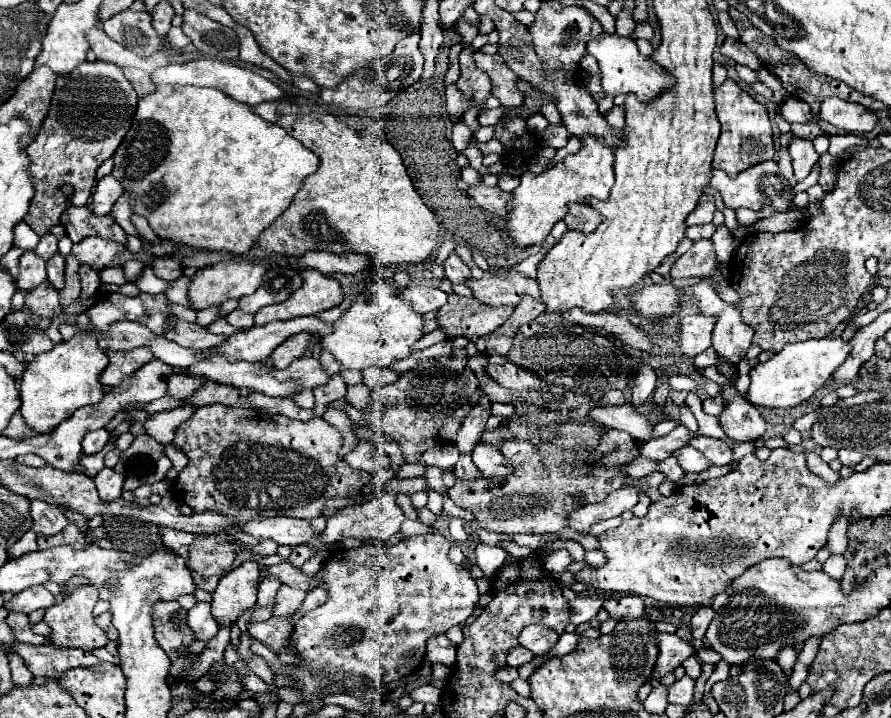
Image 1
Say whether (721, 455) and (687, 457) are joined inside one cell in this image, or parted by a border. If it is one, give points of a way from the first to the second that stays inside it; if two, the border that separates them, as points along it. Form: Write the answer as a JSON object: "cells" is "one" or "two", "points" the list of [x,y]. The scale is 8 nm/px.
{"cells":"two","points":[[690,444],[694,449],[697,449],[702,455],[704,455],[706,459],[708,459],[711,466]]}

